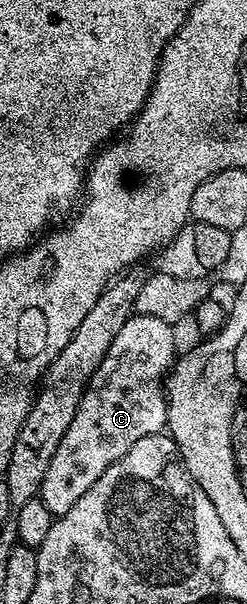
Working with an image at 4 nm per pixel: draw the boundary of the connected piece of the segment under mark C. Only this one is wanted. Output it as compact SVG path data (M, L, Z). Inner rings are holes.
M133 315L118 329L118 337L110 341L106 357L90 377L78 413L70 421L70 429L62 433L58 451L50 460L50 469L42 477L38 498L53 517L70 513L74 505L142 437L159 435L168 426L166 376L177 358L173 324L149 315Z

